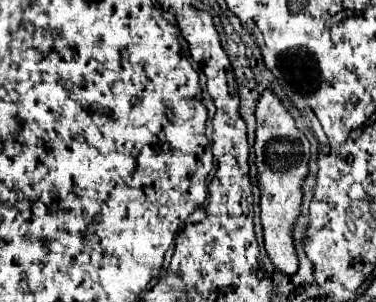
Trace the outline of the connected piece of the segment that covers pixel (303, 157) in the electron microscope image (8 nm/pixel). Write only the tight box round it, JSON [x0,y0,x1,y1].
[255,90,309,274]

